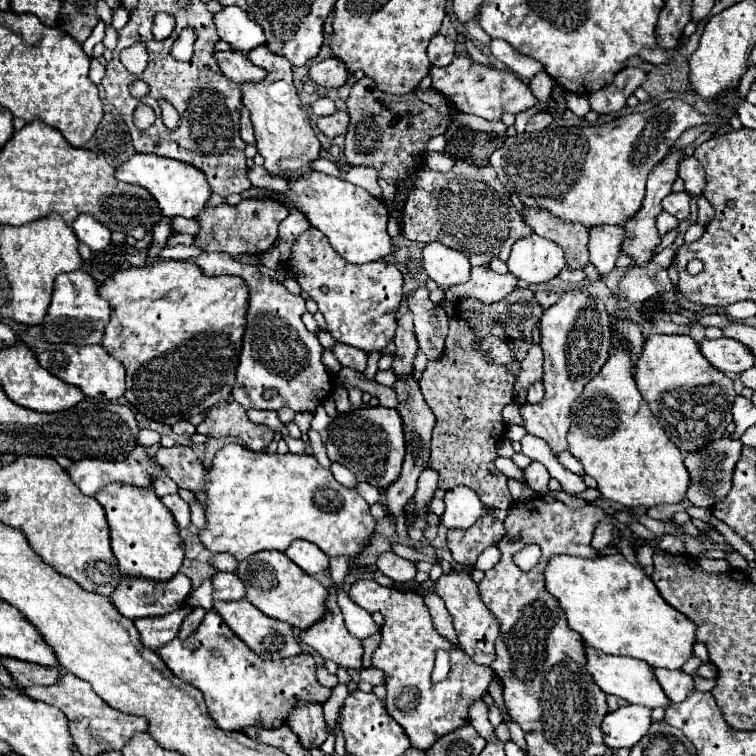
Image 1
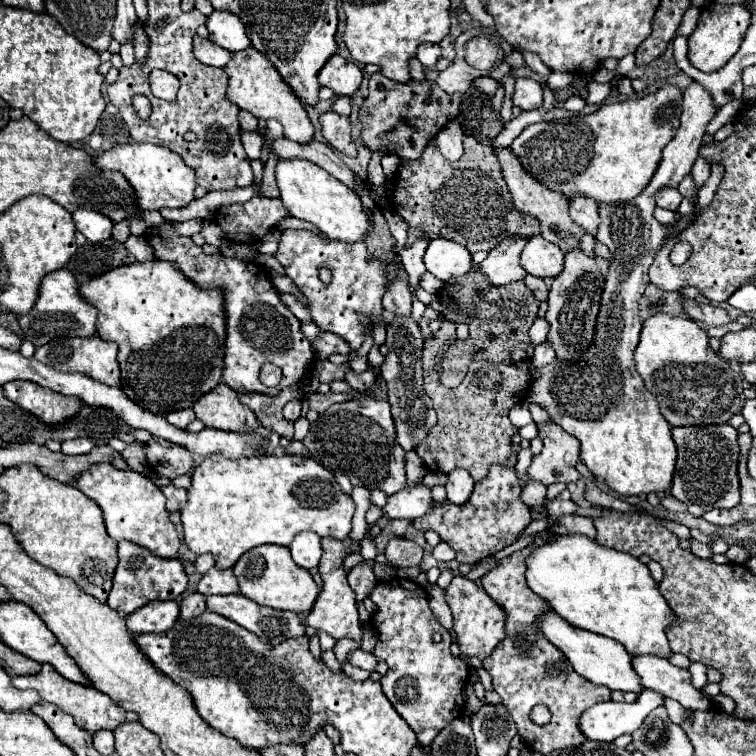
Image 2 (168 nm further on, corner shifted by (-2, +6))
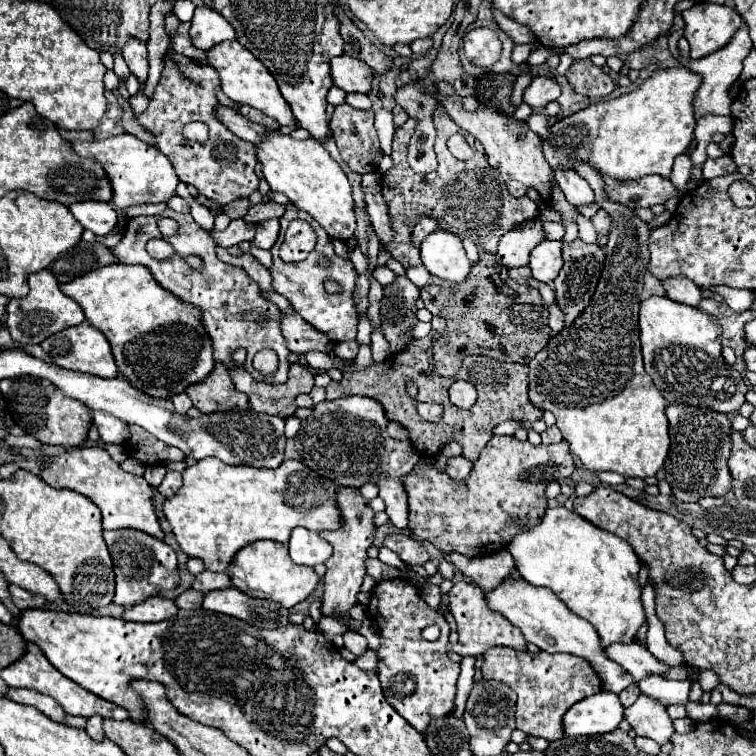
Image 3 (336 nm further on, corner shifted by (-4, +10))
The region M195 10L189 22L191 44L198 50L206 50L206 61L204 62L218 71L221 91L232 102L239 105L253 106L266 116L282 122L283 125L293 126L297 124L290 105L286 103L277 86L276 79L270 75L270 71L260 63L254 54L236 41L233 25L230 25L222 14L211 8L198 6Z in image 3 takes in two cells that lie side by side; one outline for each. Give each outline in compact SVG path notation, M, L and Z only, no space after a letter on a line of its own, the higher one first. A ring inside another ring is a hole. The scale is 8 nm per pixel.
M196 7L190 20L189 36L191 44L198 50L210 50L220 42L236 40L233 25L211 8Z
M230 40L214 45L213 48L206 51L206 61L204 62L218 71L221 91L232 102L239 105L253 106L266 116L282 122L283 125L293 126L297 124L290 105L286 103L282 96L274 76L270 75L270 71L240 42Z

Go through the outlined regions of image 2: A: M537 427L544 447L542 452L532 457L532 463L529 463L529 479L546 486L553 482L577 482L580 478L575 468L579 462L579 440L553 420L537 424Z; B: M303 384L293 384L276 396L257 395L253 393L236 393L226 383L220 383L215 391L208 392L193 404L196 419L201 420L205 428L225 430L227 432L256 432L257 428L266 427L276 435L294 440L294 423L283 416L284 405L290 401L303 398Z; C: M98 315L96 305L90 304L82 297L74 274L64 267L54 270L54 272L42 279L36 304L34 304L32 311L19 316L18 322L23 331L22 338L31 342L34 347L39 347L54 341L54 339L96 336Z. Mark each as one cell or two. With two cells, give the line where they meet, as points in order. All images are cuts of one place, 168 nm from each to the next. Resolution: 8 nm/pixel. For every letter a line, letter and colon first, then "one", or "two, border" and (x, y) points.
A: one
B: two, border (239, 393), (239, 401), (255, 415), (263, 426)
C: one

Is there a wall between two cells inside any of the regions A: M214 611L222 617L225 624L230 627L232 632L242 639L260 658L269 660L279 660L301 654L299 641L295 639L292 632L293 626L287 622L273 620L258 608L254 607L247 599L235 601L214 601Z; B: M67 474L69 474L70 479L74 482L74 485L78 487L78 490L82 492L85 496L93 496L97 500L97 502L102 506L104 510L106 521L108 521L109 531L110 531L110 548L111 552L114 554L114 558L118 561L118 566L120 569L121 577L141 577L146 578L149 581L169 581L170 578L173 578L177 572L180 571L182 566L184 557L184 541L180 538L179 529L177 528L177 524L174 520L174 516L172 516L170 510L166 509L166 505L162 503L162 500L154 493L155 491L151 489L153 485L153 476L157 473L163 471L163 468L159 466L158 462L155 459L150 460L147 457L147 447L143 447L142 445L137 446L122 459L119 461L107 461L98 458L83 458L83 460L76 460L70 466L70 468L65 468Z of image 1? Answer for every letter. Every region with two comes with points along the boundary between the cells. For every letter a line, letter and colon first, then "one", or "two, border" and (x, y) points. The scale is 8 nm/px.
A: one
B: two, border (150, 488), (140, 488), (121, 482), (110, 482), (92, 495)

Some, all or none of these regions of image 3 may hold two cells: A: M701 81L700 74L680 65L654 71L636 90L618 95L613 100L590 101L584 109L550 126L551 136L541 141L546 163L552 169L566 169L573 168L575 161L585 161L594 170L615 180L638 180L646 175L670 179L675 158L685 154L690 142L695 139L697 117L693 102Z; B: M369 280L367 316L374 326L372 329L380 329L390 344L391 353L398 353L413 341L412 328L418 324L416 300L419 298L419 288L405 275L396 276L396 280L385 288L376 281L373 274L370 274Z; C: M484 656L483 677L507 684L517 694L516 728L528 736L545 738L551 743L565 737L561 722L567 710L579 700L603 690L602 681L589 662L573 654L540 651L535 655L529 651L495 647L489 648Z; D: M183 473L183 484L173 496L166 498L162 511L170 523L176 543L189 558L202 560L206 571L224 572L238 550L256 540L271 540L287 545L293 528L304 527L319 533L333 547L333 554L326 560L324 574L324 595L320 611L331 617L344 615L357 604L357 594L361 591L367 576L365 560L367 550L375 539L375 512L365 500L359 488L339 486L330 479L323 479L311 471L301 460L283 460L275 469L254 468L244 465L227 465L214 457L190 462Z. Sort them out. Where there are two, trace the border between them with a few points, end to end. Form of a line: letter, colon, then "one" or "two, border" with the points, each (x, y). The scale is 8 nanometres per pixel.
A: one
B: two, border (384, 288), (379, 300), (380, 328)
C: one
D: two, border (339, 486), (334, 493), (339, 524), (333, 529), (323, 529), (318, 532)

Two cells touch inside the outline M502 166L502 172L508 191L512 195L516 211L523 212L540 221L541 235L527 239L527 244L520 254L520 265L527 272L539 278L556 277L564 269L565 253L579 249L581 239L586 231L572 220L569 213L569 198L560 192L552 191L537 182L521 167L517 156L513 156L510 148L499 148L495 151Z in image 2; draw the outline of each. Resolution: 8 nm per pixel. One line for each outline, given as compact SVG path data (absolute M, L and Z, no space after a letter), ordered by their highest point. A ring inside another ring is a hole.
M509 147L496 149L495 153L500 166L502 166L504 180L506 180L508 191L512 195L516 211L538 219L540 221L542 238L557 244L562 252L567 253L579 249L581 239L583 239L586 231L576 224L575 220L572 220L571 213L569 213L569 198L561 195L560 192L544 187L543 184L530 177L528 172L524 171L524 168L521 167L517 156L513 156Z
M542 235L527 239L520 254L520 265L527 272L539 278L556 277L564 269L565 252Z

